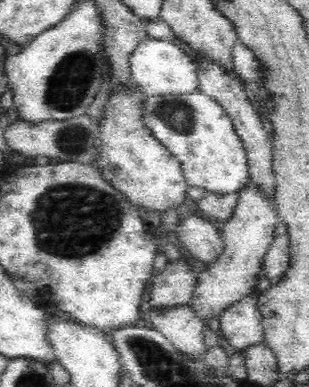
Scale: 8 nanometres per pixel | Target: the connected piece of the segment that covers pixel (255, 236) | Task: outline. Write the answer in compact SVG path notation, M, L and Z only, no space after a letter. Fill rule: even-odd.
M253 183L238 195L236 211L221 230L224 245L221 255L209 265L197 269L194 286L191 287L190 311L203 326L213 318L220 319L229 310L239 306L241 301L248 300L253 292L257 292L265 256L274 242L275 225L279 219L265 197L255 189Z

